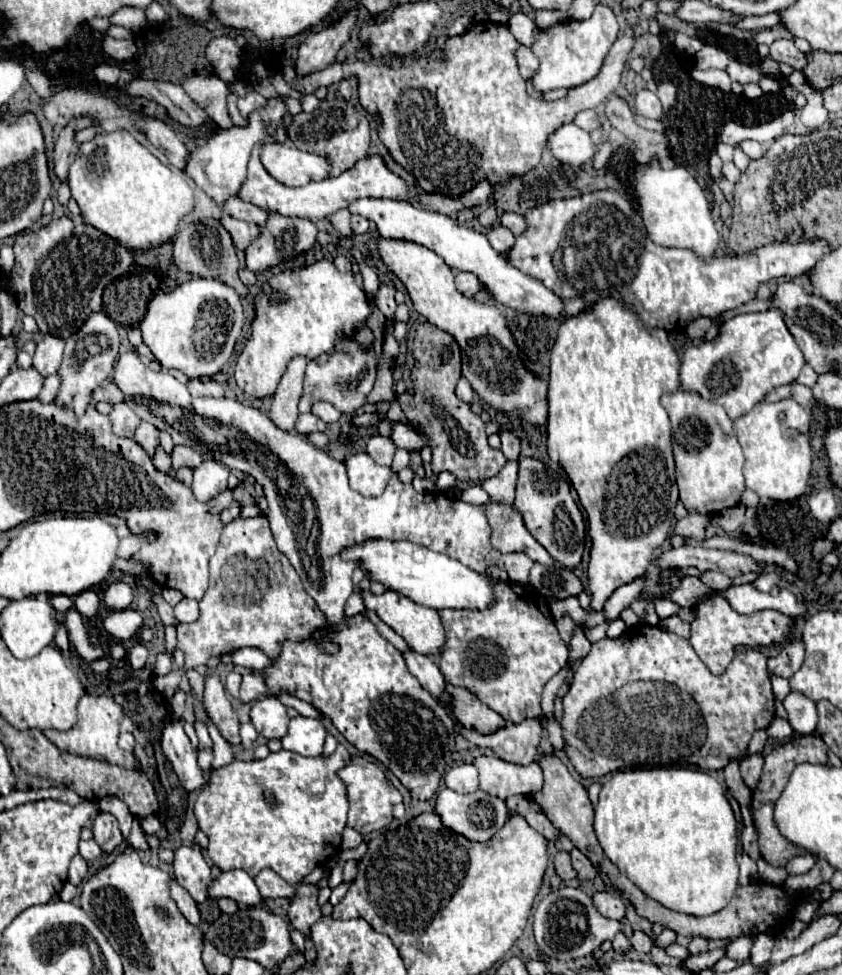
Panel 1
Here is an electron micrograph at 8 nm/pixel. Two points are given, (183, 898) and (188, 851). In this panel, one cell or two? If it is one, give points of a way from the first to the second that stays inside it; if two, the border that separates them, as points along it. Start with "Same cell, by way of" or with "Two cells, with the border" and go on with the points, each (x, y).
Two cells, with the border (172, 875), (191, 894), (198, 905)

